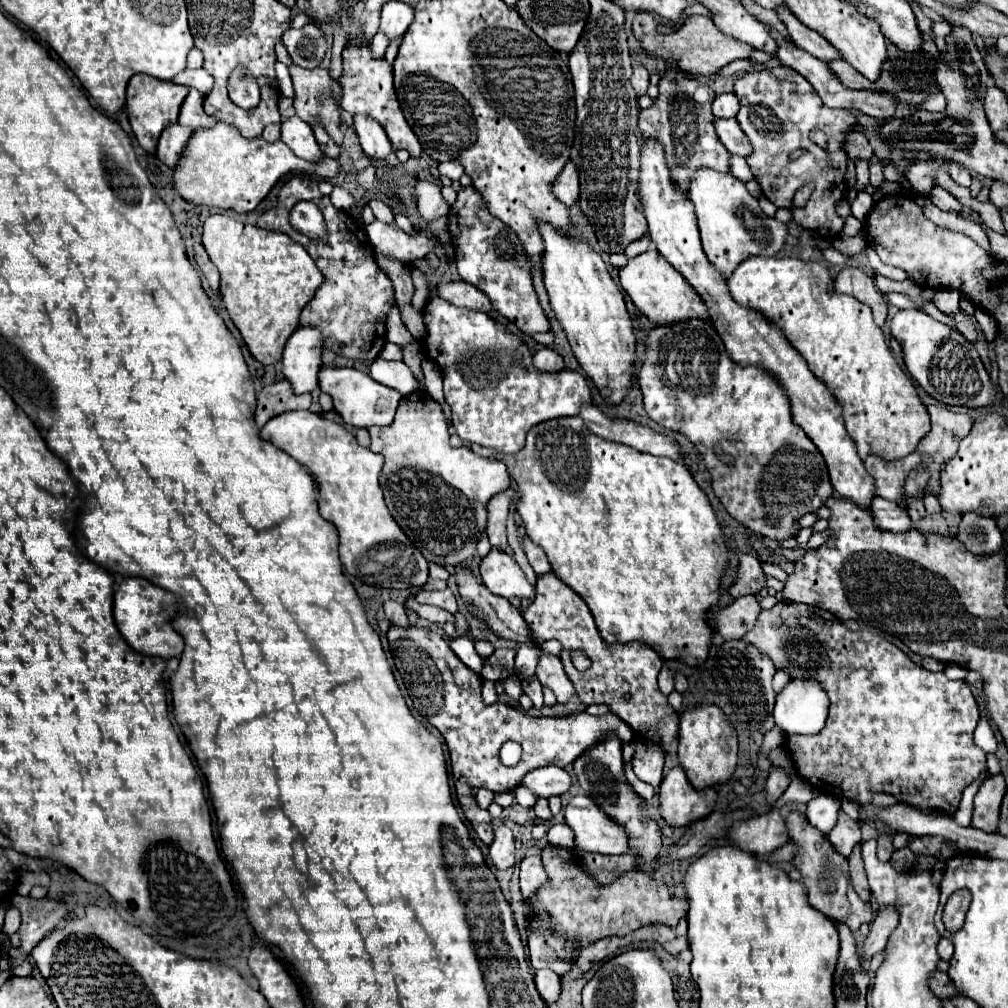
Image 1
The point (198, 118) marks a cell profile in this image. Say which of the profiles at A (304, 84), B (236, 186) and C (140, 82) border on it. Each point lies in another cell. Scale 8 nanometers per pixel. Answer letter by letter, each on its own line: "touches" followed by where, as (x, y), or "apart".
A: apart
B: touches (205, 127)
C: touches (180, 105)

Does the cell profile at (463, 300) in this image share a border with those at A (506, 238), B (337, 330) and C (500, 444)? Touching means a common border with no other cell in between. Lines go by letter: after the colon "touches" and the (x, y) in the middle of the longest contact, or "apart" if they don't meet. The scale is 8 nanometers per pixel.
A: touches (481, 291)
B: apart
C: touches (461, 306)

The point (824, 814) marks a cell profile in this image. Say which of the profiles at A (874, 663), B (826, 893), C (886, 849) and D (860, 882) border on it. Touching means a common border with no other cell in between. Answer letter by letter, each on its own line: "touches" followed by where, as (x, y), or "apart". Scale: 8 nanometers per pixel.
A: touches (831, 795)
B: touches (813, 826)
C: apart
D: apart

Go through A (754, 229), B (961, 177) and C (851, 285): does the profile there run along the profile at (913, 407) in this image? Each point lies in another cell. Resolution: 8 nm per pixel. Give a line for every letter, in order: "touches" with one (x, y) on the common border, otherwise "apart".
A: touches (748, 257)
B: apart
C: touches (856, 299)

